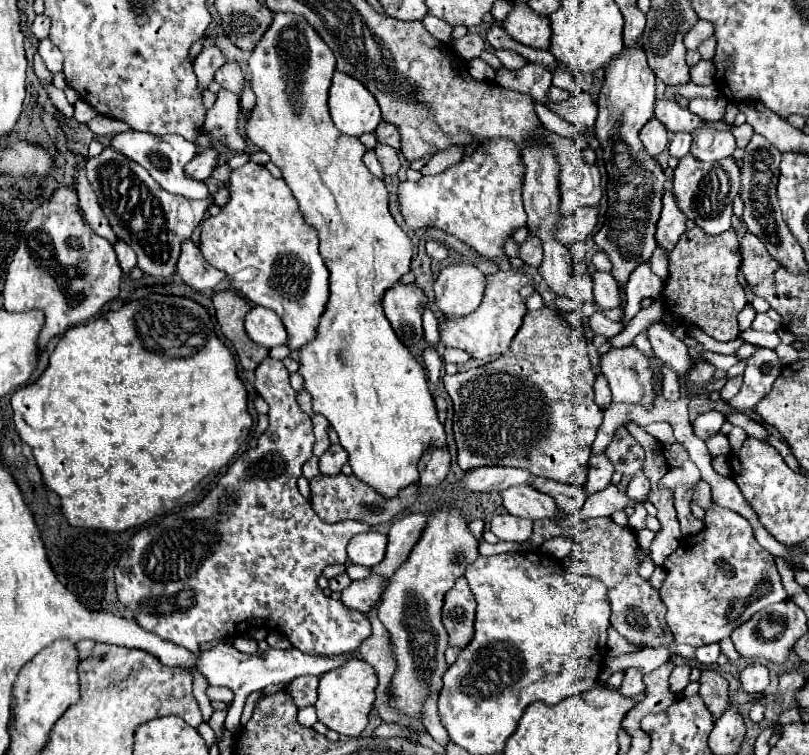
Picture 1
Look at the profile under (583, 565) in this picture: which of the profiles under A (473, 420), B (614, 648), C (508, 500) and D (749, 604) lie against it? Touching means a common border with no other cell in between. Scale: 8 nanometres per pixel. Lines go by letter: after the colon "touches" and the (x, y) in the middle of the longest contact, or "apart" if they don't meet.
A: touches (558, 481)
B: touches (624, 637)
C: touches (549, 496)
D: touches (665, 615)

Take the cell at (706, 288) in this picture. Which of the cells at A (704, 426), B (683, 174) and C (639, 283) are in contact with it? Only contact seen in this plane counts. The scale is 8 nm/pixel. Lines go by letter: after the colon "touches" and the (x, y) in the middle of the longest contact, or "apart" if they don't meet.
A: apart
B: touches (712, 234)
C: touches (662, 288)

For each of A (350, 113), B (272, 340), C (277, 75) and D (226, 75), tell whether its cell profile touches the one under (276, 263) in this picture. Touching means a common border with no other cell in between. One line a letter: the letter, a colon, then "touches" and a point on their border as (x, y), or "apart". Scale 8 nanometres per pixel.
A: apart
B: touches (278, 317)
C: touches (319, 254)
D: apart

